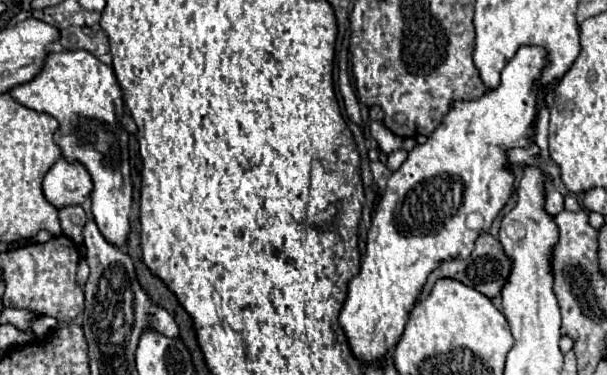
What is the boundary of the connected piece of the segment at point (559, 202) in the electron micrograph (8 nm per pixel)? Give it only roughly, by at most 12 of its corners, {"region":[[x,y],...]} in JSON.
{"region":[[545,191],[545,211],[557,215],[563,209],[563,195]]}

